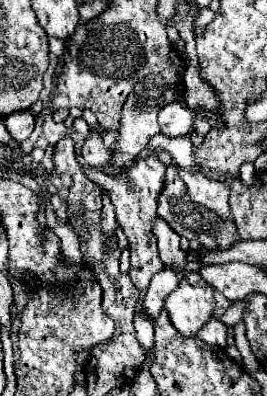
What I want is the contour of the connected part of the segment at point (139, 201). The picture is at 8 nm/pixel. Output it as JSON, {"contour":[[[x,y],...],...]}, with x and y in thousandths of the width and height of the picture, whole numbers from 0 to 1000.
{"contour":[[[581,394],[528,399],[476,429],[476,460],[461,460],[446,480],[408,480],[416,510],[431,520],[438,561],[483,606],[483,636],[491,636],[483,697],[521,732],[543,732],[558,722],[566,697],[610,682],[610,662],[588,636],[581,596],[566,586],[566,561],[588,551],[588,505],[596,505],[596,485],[610,480],[618,429],[625,429],[625,419],[610,409],[596,409]]]}

